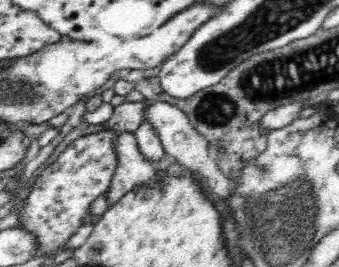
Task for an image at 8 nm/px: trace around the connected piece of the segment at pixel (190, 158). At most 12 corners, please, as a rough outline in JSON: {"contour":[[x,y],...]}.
{"contour":[[153,101],[145,112],[166,156],[216,196],[231,180],[186,113]]}

